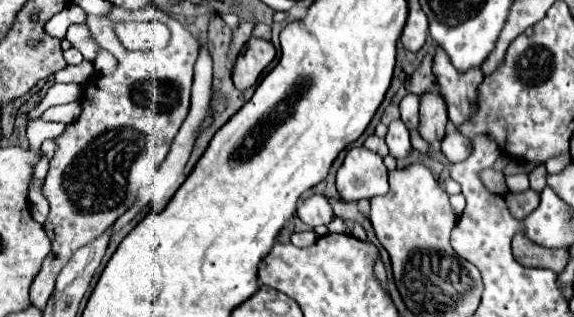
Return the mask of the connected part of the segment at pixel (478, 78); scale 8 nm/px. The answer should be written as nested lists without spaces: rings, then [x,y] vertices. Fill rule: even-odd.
[[[438,48],[434,56],[434,76],[448,104],[450,122],[454,126],[462,126],[476,112],[474,108],[478,104],[478,86],[484,80],[480,68],[474,68],[474,72],[468,74],[454,72],[454,66],[450,64],[450,60],[446,60],[446,54]]]

